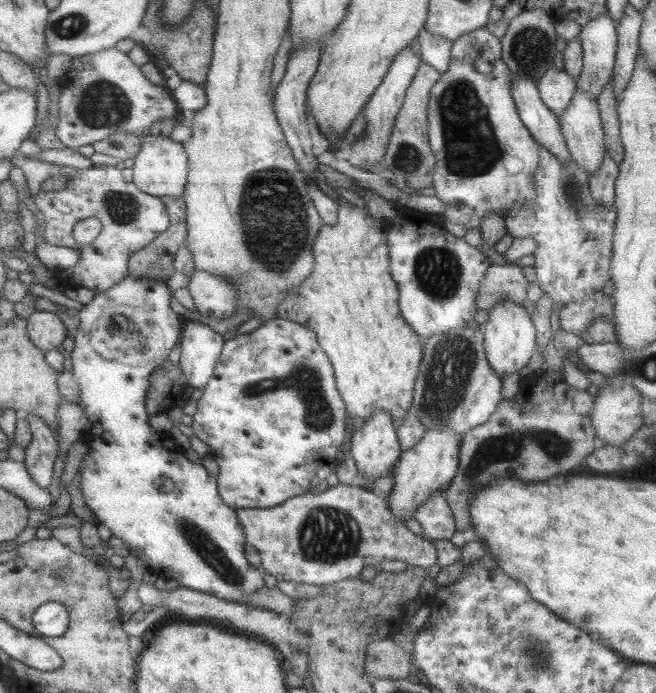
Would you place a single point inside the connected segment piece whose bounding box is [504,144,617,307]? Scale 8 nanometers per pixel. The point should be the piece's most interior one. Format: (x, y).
(574, 235)

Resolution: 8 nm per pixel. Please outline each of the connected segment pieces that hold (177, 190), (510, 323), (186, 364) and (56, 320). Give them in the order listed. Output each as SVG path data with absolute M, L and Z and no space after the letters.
M147 134L144 137L144 148L138 155L134 167L134 182L151 195L182 198L187 193L191 174L191 160L184 142L175 142L171 137Z
M506 301L489 311L488 322L481 328L485 331L485 353L490 366L504 379L514 372L520 372L534 354L537 347L536 333L531 314L523 306Z
M188 320L180 345L181 367L192 387L205 390L209 386L221 363L227 342L226 334L220 334L200 321Z
M36 311L29 318L30 338L43 349L54 350L68 338L68 328L56 312Z

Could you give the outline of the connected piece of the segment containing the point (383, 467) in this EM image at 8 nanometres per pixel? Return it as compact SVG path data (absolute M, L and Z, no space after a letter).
M379 410L377 414L357 426L353 435L351 453L353 454L358 469L369 480L378 480L388 476L401 462L404 449L399 437L400 423L396 422L391 412Z

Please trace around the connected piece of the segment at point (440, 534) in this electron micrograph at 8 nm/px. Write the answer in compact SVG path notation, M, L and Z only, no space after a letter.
M442 490L429 500L416 517L423 527L423 535L430 540L451 540L456 532L456 522L450 501Z

